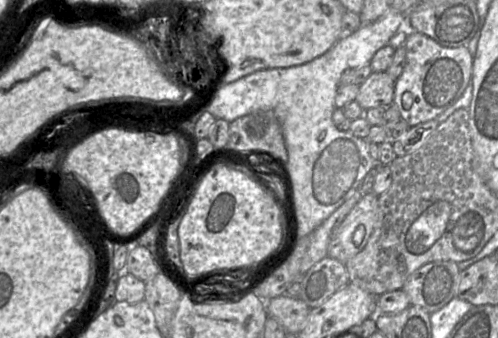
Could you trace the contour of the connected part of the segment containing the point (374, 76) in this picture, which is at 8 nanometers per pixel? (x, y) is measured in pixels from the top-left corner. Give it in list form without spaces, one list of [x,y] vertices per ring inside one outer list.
[[[372,72],[359,86],[356,101],[363,110],[393,103],[396,80],[387,72]]]

